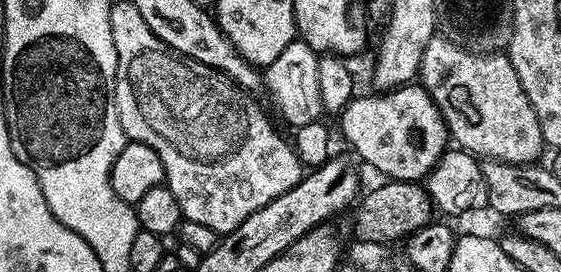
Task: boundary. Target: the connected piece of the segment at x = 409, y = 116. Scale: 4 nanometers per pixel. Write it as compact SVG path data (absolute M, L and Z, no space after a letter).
M416 82L397 87L395 90L373 95L362 96L362 94L358 94L348 102L346 108L338 116L343 136L368 165L384 174L385 179L412 183L423 181L430 169L430 161L428 162L428 158L424 154L414 155L410 139L418 132L426 132L436 124L437 126L439 125L441 116L436 102L429 96L425 87Z

